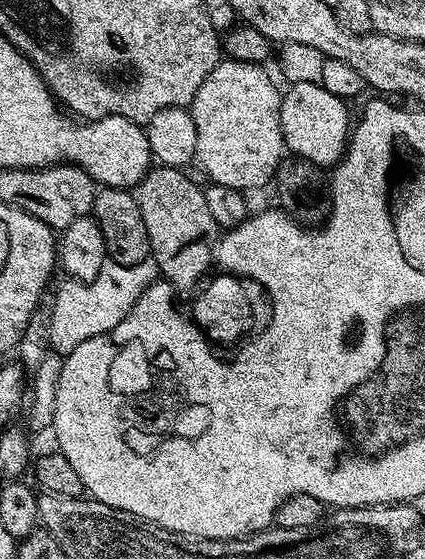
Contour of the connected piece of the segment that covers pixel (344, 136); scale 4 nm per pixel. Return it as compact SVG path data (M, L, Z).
M319 81L294 82L280 99L280 123L284 145L297 158L304 158L321 168L332 168L344 156L350 141L350 122L345 99L326 92Z

